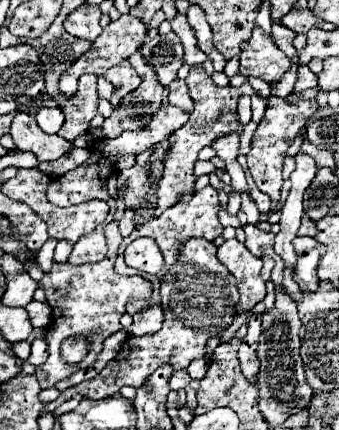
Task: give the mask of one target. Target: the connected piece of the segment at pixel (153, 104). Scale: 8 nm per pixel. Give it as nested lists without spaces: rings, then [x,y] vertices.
[[[135,51],[129,57],[129,63],[133,63],[137,73],[141,73],[143,83],[139,89],[135,89],[135,93],[129,93],[129,99],[123,101],[109,119],[105,119],[103,133],[107,139],[119,137],[123,131],[135,131],[147,125],[151,121],[151,115],[163,105],[165,87],[157,81],[155,69],[145,63],[141,51]]]

